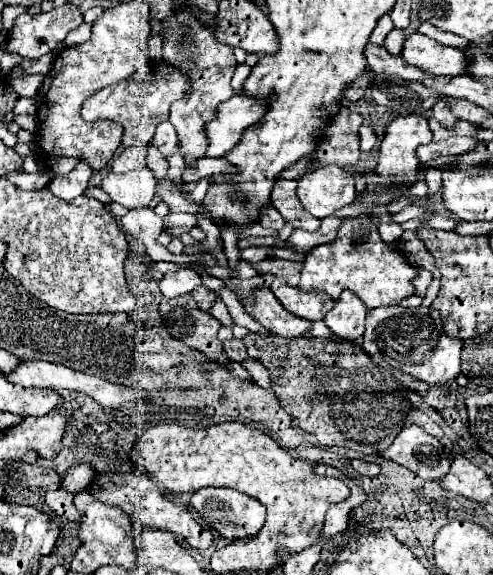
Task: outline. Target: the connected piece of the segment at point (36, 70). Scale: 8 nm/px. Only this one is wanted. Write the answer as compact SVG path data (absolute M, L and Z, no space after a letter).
M46 54L44 58L38 58L38 60L22 60L18 64L18 68L24 70L24 74L48 74L52 60L54 60L54 56Z

